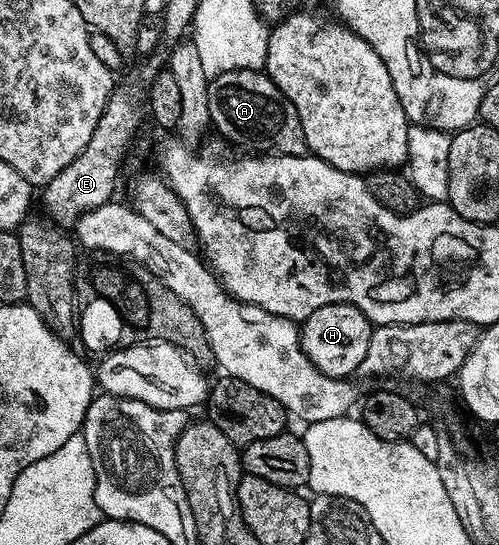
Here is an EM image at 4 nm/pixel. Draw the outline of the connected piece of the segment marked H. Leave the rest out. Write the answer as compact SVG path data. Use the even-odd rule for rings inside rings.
M353 305L318 307L318 311L311 313L302 322L300 345L310 363L318 367L318 371L322 371L327 377L348 379L357 372L362 359L366 356L373 328L366 315L362 315L362 311L358 311L358 307Z

